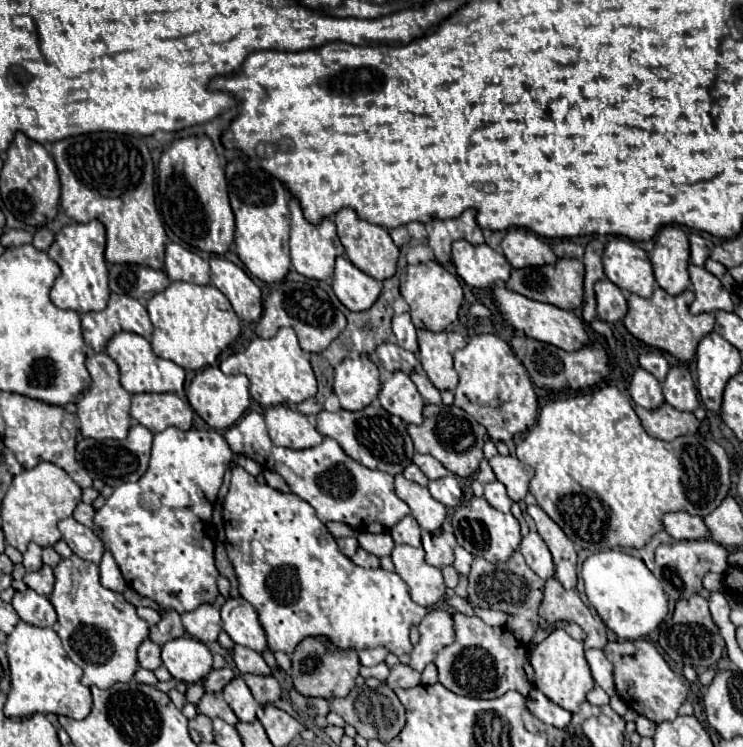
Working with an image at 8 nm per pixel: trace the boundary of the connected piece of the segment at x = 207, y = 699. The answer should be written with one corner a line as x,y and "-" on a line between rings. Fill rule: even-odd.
206,693
200,703
198,703
198,711
206,717
220,717
224,719
226,723
230,725
236,725
238,723
238,717
234,715
234,711
230,709
230,705
224,701
222,693

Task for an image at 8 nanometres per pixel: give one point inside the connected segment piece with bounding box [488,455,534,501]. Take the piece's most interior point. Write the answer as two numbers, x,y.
516,477

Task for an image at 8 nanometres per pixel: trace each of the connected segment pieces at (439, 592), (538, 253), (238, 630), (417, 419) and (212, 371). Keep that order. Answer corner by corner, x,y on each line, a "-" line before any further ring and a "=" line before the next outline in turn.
396,545
392,551
392,561
414,603
434,607
444,599
446,585
442,581
442,573
438,567
432,567
424,561
422,547
416,549
410,545
=
510,229
502,243
500,243
504,257
510,261
514,269
524,269
524,267
542,267
556,263
556,255
552,249
532,231
524,229
=
228,597
220,607
222,629
232,637
234,643
250,647
254,651
266,649
266,635
258,623
256,609
242,597
=
398,371
398,373
388,375
378,393
378,401
388,413
400,417
406,425
424,423
422,411
426,403
406,373
=
206,367
196,373
186,395
192,409
214,429
228,429
234,425
250,405
250,381
246,375
224,375
218,367

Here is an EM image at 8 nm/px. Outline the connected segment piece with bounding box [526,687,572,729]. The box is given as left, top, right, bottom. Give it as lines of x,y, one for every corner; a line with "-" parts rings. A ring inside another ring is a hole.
536,687
528,693
526,697
526,705
530,709
530,713
534,717
538,717
542,723
546,725
552,725
552,727
558,727
558,729
564,729
568,727
570,719
572,719
572,713
558,707
556,703
552,703
542,691
538,691

